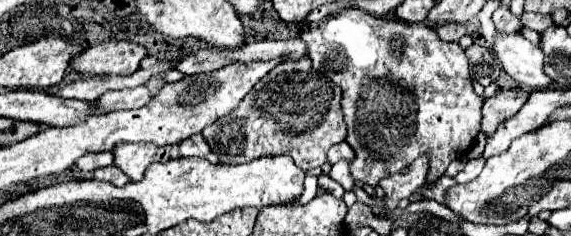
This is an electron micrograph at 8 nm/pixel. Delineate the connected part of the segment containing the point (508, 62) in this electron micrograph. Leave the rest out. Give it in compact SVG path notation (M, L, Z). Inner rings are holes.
M499 33L493 49L507 75L511 75L519 85L529 87L531 91L549 89L555 85L555 81L543 71L543 51L525 37Z

